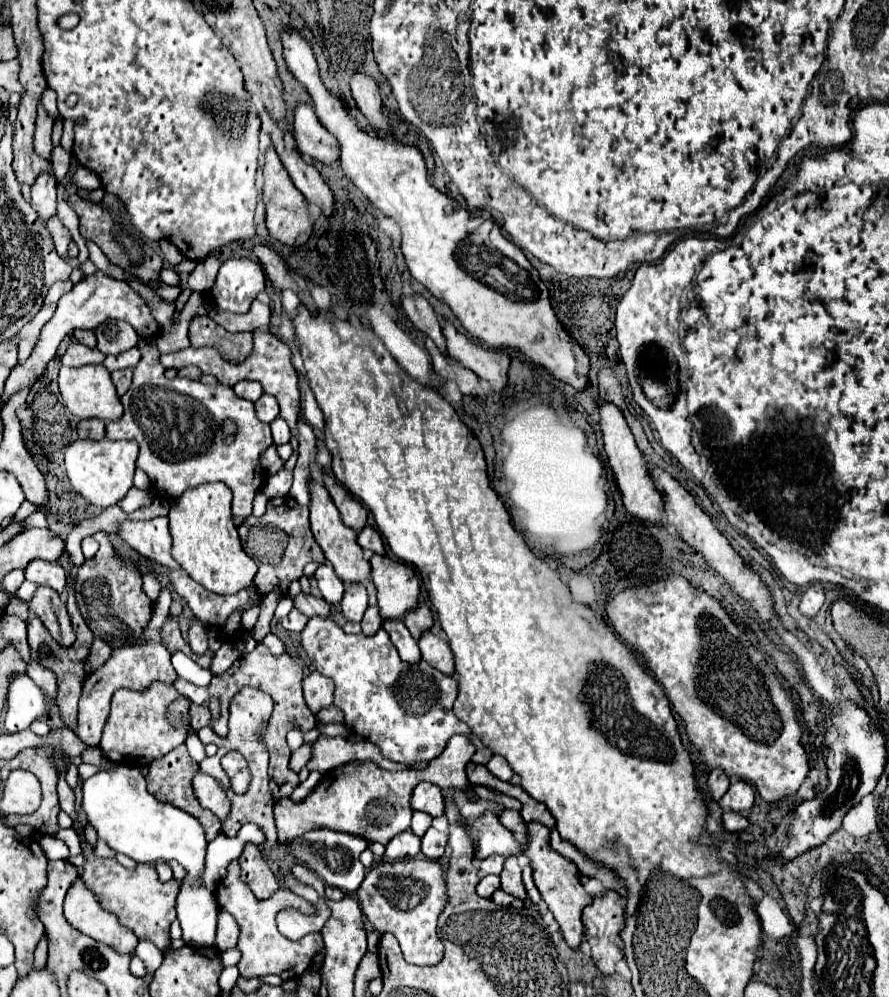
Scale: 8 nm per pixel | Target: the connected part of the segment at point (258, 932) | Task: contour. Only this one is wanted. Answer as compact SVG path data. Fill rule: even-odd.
M234 861L232 869L228 869L228 877L220 881L220 887L216 889L216 899L218 899L218 905L228 913L232 913L240 925L238 949L242 951L242 959L238 963L238 969L242 977L250 979L250 977L264 977L274 973L274 975L280 975L284 981L298 979L310 967L314 953L324 945L320 933L310 933L298 941L290 941L284 935L280 935L274 919L282 909L292 907L292 909L298 909L300 913L314 913L312 905L308 905L308 901L304 901L302 897L294 895L288 889L278 889L268 899L256 899L254 893L248 889L248 885L240 881L238 861Z

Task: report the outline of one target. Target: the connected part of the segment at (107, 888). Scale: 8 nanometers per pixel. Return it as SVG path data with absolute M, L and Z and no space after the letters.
M94 853L86 857L86 863L80 871L84 885L96 895L102 909L114 913L122 927L136 933L138 939L154 943L162 953L172 949L170 941L170 923L176 919L176 897L182 887L182 881L170 879L162 883L156 875L154 865L138 865L134 871L122 867L116 859L96 857Z

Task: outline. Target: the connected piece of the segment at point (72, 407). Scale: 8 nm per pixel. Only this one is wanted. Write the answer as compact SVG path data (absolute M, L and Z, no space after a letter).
M86 365L80 369L60 367L58 385L60 385L60 395L64 399L64 405L78 419L94 419L96 417L102 421L118 421L122 417L122 403L116 395L114 383L110 379L110 371L104 369L104 365Z

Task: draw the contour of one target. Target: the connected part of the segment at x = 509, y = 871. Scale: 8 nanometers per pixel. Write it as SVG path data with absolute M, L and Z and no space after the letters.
M508 857L506 863L504 863L504 871L500 873L500 879L502 879L502 889L522 901L528 899L526 895L526 889L524 889L524 883L522 883L522 869L518 865L518 859L514 857Z

